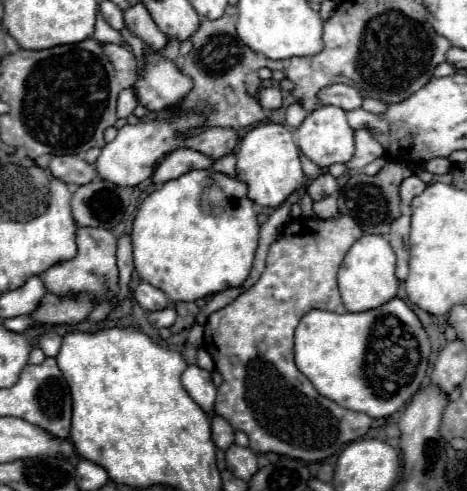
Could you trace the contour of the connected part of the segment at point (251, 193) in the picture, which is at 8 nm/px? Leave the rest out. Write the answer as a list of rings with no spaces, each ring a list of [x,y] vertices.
[[[260,124],[246,132],[236,152],[236,172],[238,180],[248,186],[248,198],[264,208],[278,208],[292,192],[302,184],[302,164],[300,148],[296,146],[292,132],[282,124]]]

